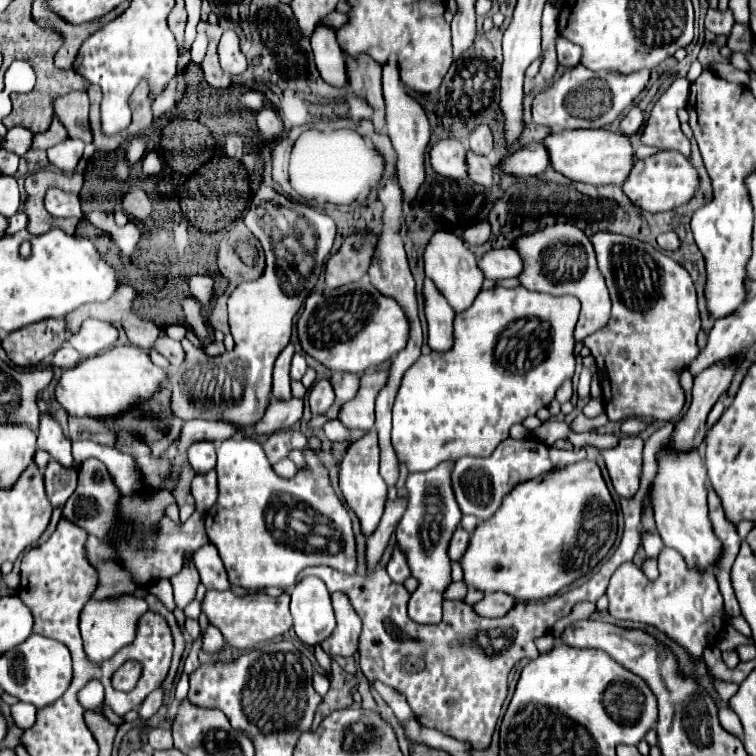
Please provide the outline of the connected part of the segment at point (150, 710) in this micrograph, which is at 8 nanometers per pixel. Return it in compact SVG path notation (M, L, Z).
M159 687L151 692L141 704L139 709L139 718L149 719L152 717L161 707L165 698L164 690Z

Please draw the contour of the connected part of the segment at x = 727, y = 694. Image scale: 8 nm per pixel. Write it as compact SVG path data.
M715 680L714 687L720 698L722 698L725 701L728 701L734 694L736 694L739 685L731 682Z

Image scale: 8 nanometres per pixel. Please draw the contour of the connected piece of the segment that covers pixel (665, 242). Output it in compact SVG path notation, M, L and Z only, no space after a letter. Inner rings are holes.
M664 232L664 234L658 236L658 246L660 246L662 250L674 252L674 250L680 248L680 244L682 244L682 240L680 240L680 236L678 236L676 232Z

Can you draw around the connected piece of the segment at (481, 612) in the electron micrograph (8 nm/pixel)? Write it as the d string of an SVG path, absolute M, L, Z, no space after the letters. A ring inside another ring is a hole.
M486 594L472 608L478 616L498 618L498 616L504 616L512 606L514 606L514 598L508 598L508 594Z

